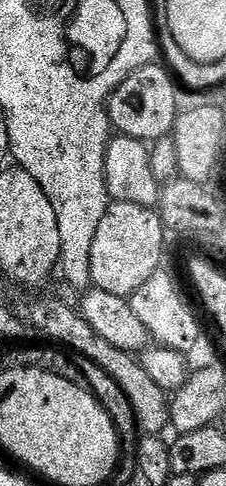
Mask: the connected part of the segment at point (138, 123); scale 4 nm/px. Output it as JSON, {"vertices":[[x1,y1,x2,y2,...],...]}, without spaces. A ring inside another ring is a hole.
{"vertices":[[152,65,137,69,107,101,107,116,111,119,112,128,118,134,140,139,148,145,170,136,175,129,175,120,181,114,175,87,176,80,166,66]]}

